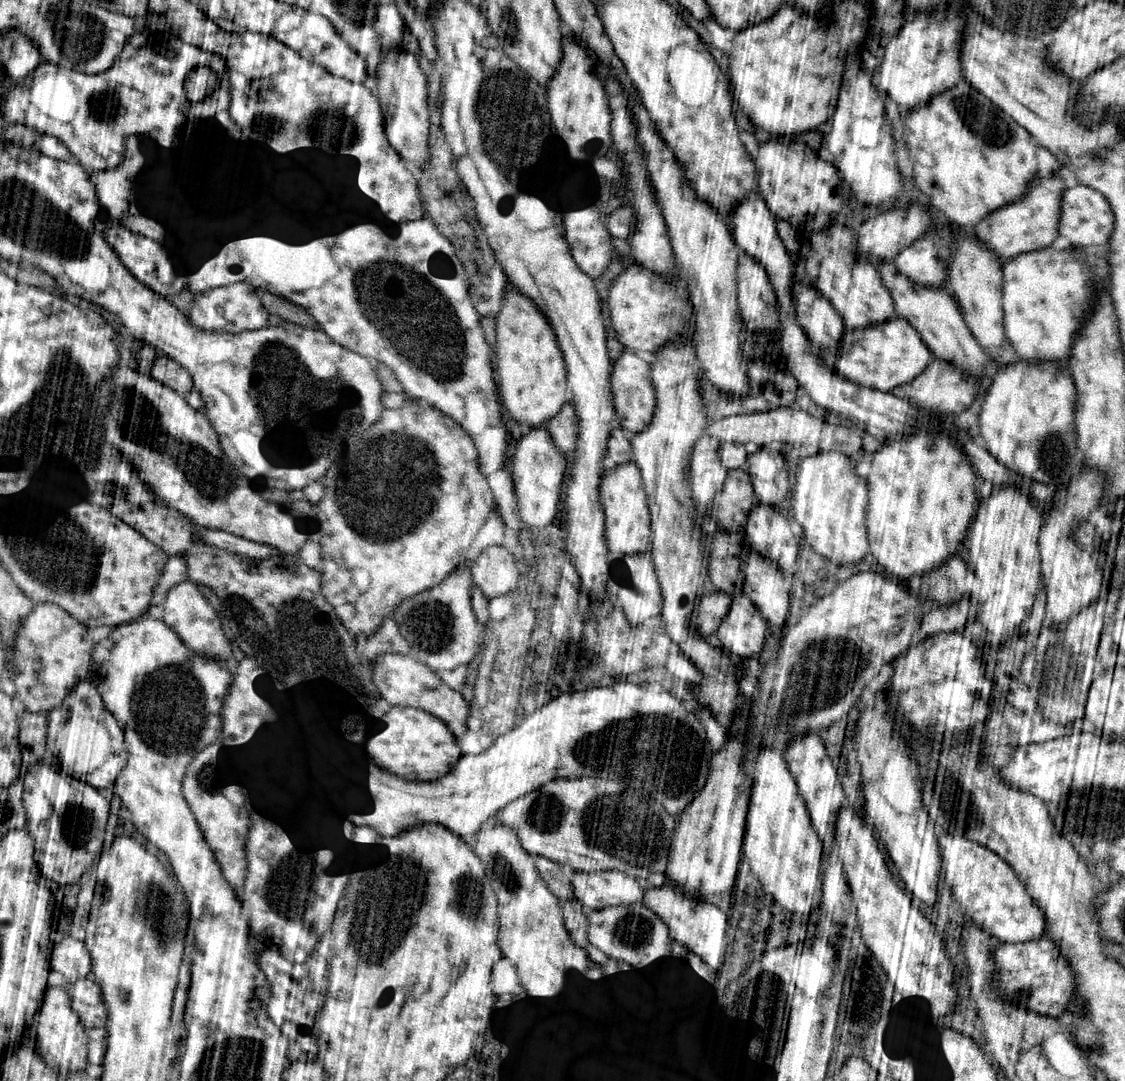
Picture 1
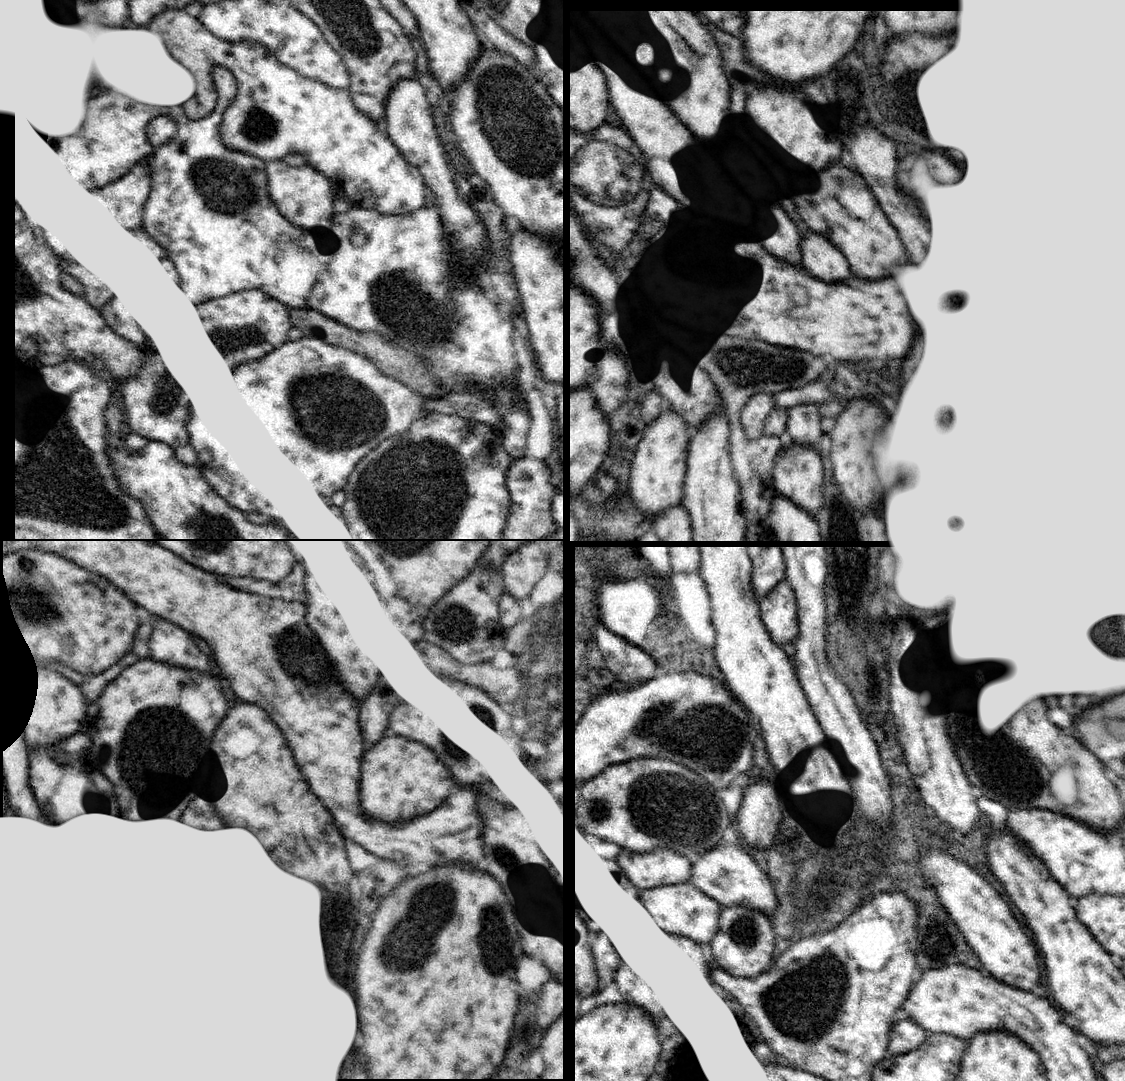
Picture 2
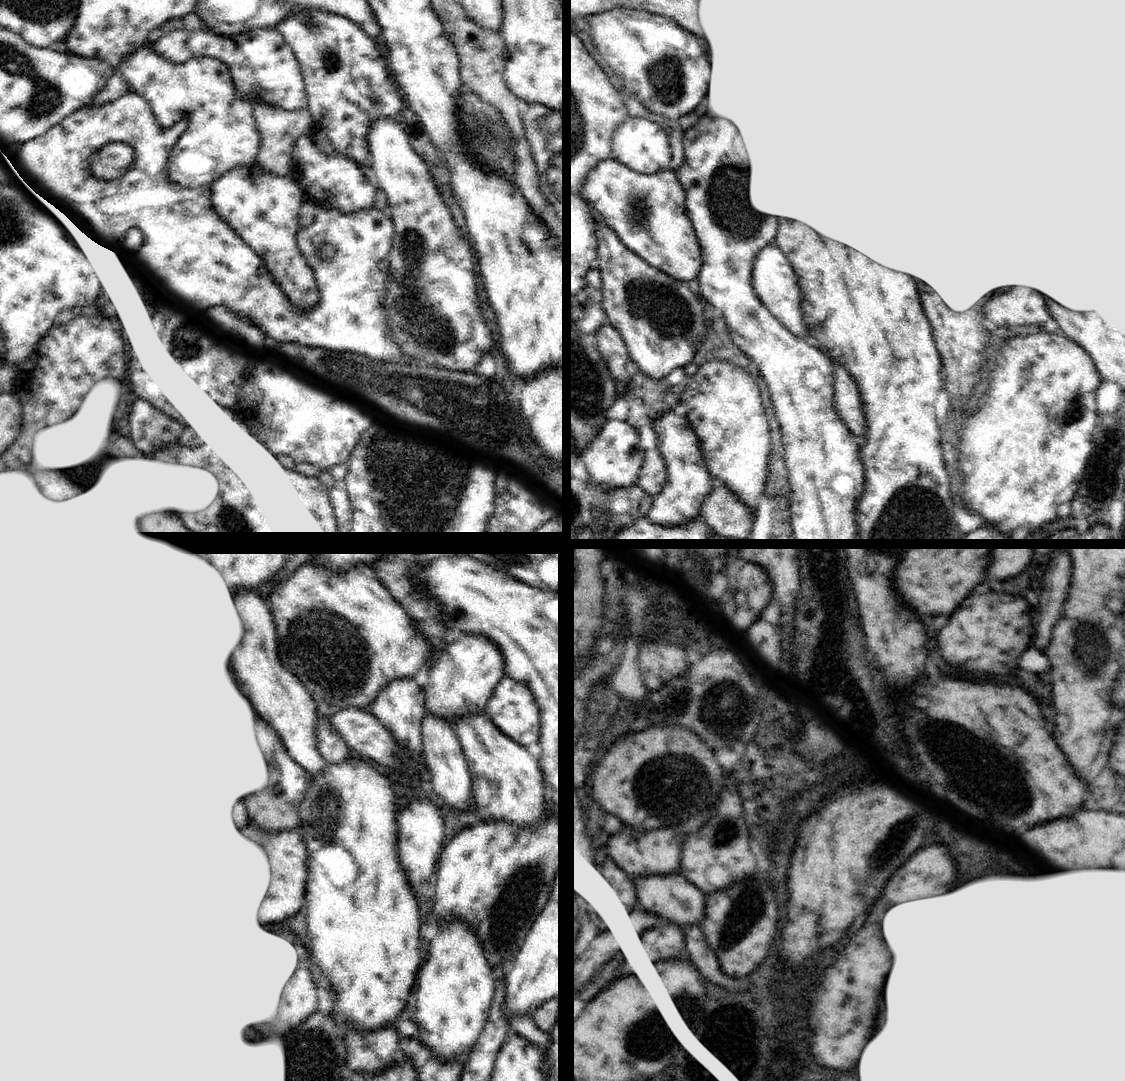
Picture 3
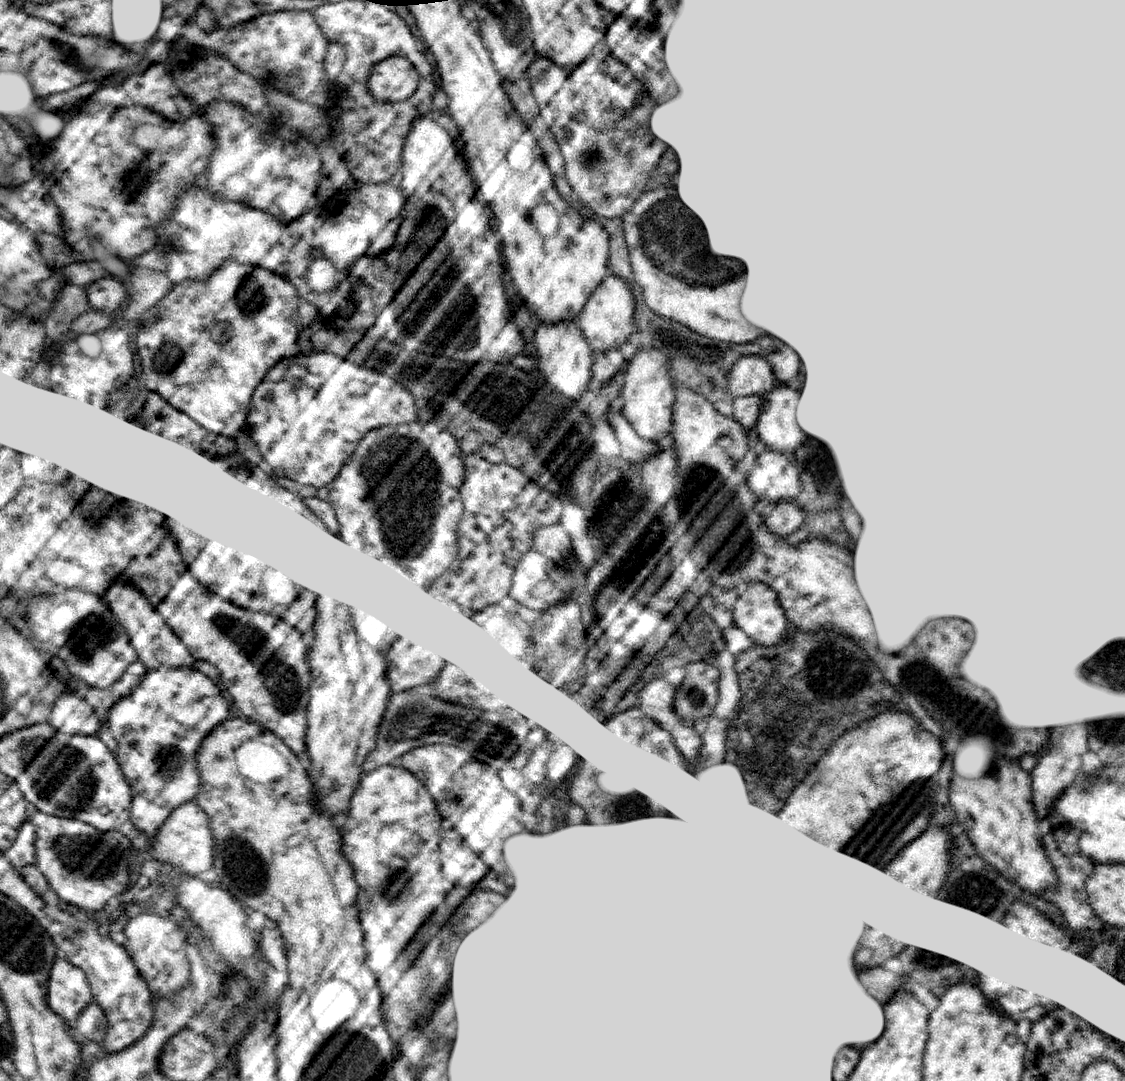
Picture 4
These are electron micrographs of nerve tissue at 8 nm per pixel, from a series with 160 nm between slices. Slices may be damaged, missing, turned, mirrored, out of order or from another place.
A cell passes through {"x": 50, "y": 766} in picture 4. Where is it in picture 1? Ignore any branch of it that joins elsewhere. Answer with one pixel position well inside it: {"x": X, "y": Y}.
{"x": 87, "y": 741}

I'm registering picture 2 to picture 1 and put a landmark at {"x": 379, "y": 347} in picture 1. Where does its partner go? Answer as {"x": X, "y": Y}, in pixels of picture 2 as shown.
{"x": 395, "y": 348}

